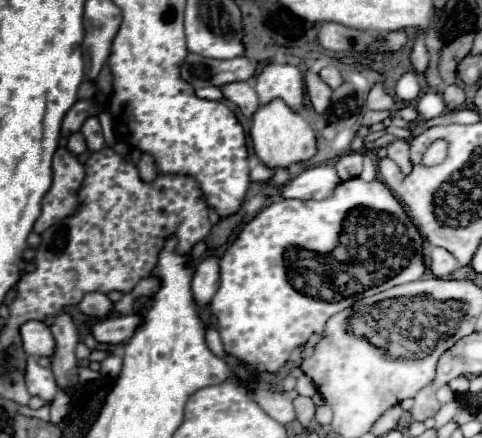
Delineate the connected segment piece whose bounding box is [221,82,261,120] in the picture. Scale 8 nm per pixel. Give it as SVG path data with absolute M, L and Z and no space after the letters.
M247 82L226 84L221 90L223 90L225 98L231 100L231 102L241 110L241 114L243 114L247 120L251 120L253 114L255 114L255 110L261 106L261 104L259 104L259 98L257 98Z

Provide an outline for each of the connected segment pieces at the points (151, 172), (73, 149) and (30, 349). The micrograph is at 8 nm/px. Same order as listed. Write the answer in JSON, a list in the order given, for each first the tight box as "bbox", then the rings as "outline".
[{"bbox":[137,154,157,182],"outline":[[[143,154],[139,164],[137,164],[137,170],[139,170],[139,176],[143,178],[143,182],[153,182],[157,178],[157,168],[153,164],[153,158],[149,154]]]},{"bbox":[67,132,87,156],"outline":[[[75,132],[75,134],[69,136],[67,150],[69,150],[71,154],[75,154],[75,156],[79,156],[79,154],[83,154],[83,152],[87,150],[87,144],[85,144],[85,138],[83,138],[81,132]]]},{"bbox":[21,322,55,358],"outline":[[[27,322],[21,326],[23,348],[29,356],[51,358],[55,352],[55,338],[45,322]]]}]

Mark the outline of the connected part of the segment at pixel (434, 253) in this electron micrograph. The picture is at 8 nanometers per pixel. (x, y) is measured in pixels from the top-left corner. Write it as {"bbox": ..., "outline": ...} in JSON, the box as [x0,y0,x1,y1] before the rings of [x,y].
{"bbox":[427,246,457,278],"outline":[[[433,246],[433,248],[429,248],[427,256],[429,256],[429,270],[431,270],[435,276],[439,276],[439,278],[449,276],[449,274],[457,268],[455,256],[453,256],[449,250],[443,250],[443,248],[439,248],[439,246]]]}

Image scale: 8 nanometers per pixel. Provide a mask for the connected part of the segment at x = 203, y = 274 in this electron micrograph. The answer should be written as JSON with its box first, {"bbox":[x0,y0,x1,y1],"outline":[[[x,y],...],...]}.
{"bbox":[191,258,219,306],"outline":[[[205,258],[195,266],[191,278],[191,292],[197,306],[209,306],[215,290],[219,288],[219,262],[217,258]]]}

